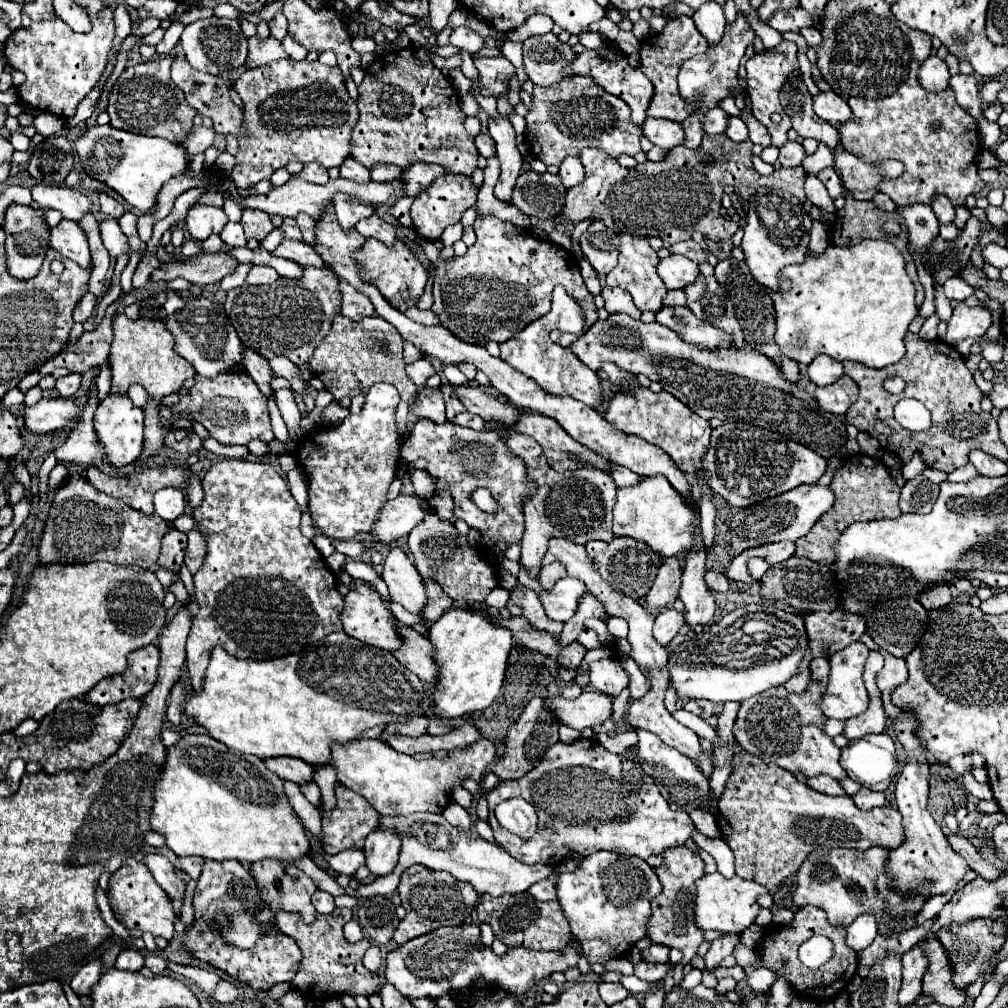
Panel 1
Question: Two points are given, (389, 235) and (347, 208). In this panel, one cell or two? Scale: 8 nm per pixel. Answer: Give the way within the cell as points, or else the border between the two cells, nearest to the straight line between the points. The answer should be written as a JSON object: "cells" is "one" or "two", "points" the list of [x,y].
{"cells":"two","points":[[355,229],[356,225],[363,218],[372,215],[372,213],[375,213]]}

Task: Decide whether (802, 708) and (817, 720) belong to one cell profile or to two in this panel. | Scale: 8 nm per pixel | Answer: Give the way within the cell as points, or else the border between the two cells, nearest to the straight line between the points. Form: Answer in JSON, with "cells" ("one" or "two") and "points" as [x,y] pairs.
{"cells":"one","points":[[811,712]]}

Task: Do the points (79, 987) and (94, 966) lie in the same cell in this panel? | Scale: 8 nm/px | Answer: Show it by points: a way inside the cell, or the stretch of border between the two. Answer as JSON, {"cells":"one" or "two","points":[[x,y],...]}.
{"cells":"one","points":[[89,980]]}

